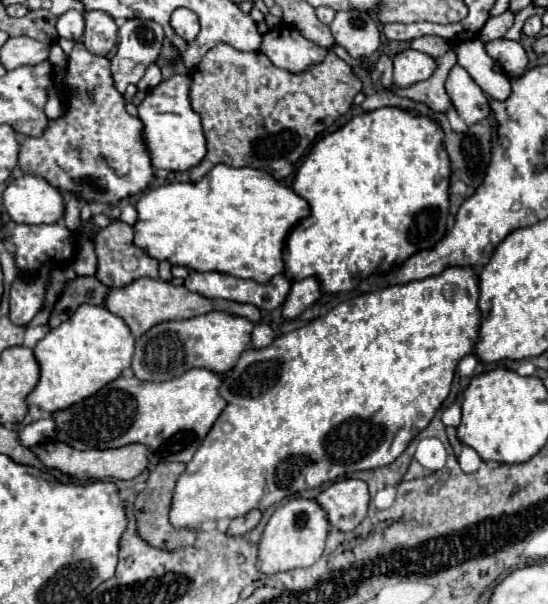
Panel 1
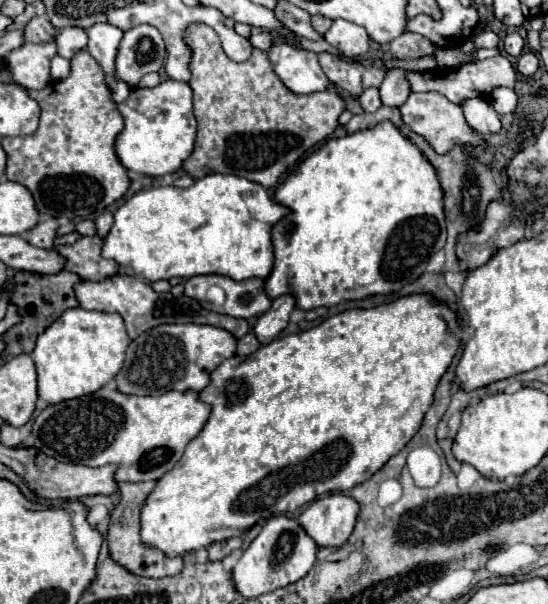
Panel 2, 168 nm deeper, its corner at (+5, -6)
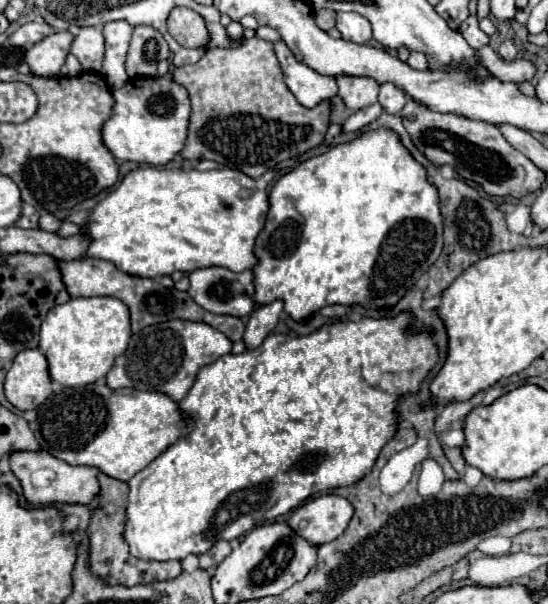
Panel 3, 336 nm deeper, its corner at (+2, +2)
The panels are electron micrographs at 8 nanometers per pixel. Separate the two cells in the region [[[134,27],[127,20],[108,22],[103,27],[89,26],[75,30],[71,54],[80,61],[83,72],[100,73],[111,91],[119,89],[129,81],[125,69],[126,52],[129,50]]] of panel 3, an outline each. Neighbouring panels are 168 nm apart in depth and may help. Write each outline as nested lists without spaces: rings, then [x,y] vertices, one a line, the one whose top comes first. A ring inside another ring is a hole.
[[[127,20],[108,22],[103,26],[105,56],[99,73],[106,79],[111,91],[122,88],[130,80],[125,61],[134,27]]]
[[[89,26],[75,30],[71,54],[80,61],[83,72],[99,73],[105,56],[103,27]]]

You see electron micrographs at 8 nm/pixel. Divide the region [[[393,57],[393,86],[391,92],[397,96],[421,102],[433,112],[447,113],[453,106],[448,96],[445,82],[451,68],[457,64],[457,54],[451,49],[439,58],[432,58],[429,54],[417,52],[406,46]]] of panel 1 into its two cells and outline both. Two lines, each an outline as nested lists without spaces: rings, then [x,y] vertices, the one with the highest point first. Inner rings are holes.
[[[406,46],[398,51],[393,57],[393,86],[405,89],[413,84],[428,80],[435,70],[438,63],[429,54],[417,52]]]
[[[451,49],[443,56],[436,58],[438,68],[428,80],[422,80],[412,86],[399,89],[396,86],[391,87],[391,92],[397,96],[421,102],[433,112],[447,113],[453,106],[448,96],[445,82],[451,68],[457,64],[457,54]]]

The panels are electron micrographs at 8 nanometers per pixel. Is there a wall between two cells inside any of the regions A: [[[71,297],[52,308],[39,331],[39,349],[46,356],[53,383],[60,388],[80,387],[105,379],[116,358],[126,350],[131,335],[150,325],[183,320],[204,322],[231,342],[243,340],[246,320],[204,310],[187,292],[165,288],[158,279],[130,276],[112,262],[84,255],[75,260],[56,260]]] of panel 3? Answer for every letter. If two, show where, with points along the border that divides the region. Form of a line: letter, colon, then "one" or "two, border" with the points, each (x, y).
A: two, border (71, 297), (93, 295), (117, 297), (128, 309), (130, 331), (132, 333)

